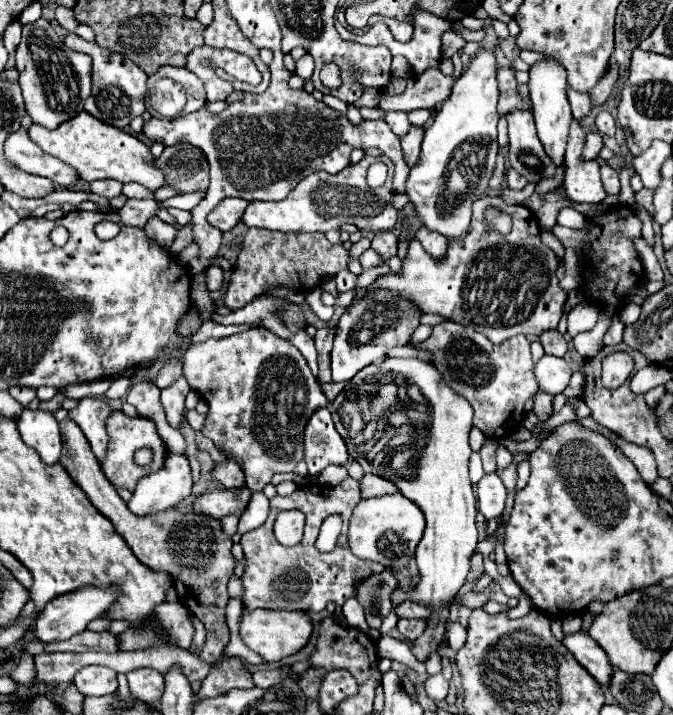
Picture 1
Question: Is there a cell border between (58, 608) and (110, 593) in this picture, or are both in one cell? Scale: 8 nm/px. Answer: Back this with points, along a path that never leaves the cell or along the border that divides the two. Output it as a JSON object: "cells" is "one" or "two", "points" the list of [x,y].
{"cells":"one","points":[[84,606]]}

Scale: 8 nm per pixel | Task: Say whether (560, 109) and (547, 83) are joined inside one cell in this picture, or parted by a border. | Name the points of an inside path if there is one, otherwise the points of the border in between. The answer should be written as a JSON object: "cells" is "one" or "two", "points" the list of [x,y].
{"cells":"one","points":[[551,97]]}

